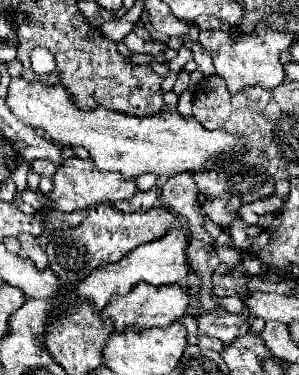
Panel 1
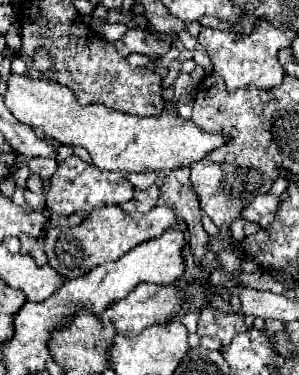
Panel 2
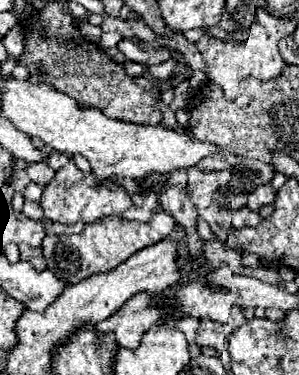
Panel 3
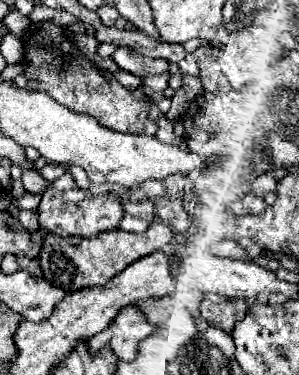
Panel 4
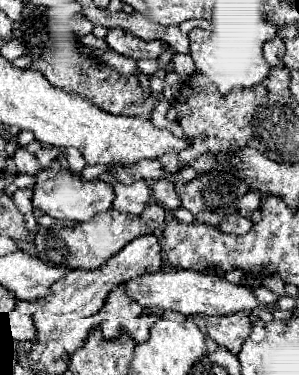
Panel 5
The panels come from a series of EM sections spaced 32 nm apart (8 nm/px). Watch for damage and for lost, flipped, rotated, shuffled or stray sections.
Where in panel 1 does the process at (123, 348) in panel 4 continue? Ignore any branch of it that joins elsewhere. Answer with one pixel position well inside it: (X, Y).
(148, 306)

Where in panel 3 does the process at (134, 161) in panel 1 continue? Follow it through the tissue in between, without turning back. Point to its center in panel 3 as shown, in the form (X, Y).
(114, 148)

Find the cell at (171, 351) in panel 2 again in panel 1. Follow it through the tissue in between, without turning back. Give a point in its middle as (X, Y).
(134, 356)

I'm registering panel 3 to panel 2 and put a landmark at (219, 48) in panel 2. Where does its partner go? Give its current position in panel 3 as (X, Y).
(218, 56)

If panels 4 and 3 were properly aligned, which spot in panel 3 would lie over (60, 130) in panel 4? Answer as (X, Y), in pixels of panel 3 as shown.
(64, 119)

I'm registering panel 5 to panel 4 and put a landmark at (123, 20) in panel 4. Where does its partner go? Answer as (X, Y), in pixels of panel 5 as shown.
(117, 2)

